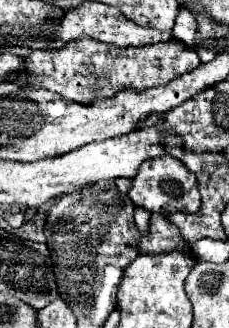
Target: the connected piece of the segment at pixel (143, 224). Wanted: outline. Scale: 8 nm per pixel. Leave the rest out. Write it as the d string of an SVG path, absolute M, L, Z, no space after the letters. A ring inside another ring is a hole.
M138 209L134 211L134 219L136 219L136 225L138 225L138 231L140 233L146 233L148 227L150 227L150 213L146 209Z

